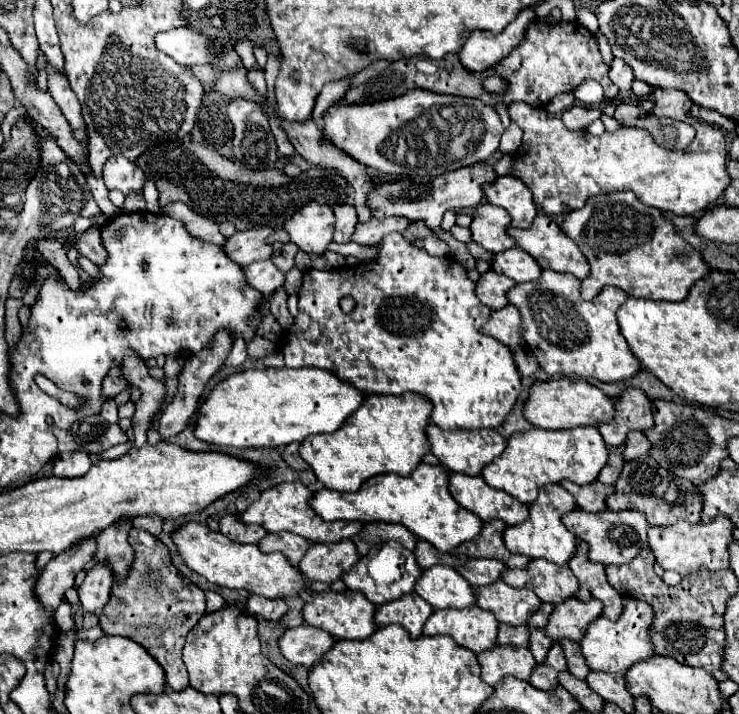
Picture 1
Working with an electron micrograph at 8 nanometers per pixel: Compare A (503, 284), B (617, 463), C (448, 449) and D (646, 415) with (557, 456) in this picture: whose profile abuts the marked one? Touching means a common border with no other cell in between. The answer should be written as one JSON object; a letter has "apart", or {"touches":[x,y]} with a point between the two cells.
{"A":"apart","B":{"touches":[605,465]},"C":{"touches":[496,456]},"D":{"touches":[602,438]}}

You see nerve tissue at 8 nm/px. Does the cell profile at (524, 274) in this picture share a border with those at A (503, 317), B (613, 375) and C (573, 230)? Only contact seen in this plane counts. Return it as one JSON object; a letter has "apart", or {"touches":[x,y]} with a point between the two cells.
{"A":"apart","B":{"touches":[532,281]},"C":"apart"}

